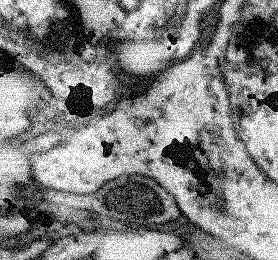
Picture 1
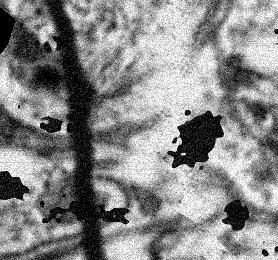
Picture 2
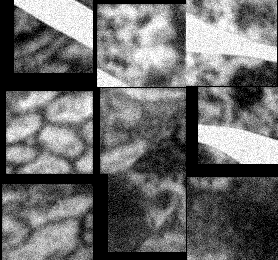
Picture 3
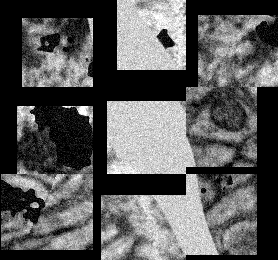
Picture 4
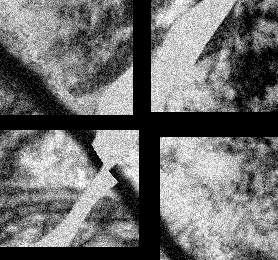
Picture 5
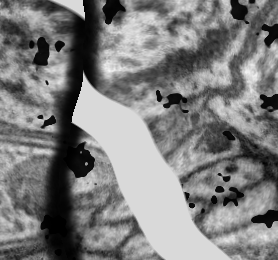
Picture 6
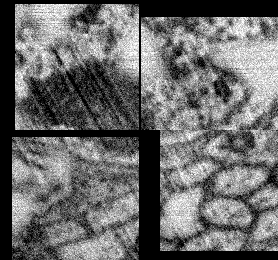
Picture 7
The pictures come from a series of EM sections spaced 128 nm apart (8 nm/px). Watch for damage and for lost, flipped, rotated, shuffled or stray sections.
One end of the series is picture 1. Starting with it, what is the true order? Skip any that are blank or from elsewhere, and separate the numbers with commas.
1, 5, 2, 6, 4, 7, 3

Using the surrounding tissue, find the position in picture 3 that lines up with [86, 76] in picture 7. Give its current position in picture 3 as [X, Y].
[238, 195]

